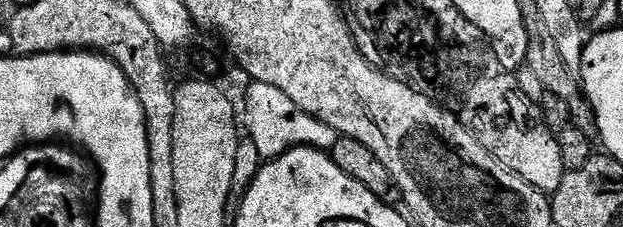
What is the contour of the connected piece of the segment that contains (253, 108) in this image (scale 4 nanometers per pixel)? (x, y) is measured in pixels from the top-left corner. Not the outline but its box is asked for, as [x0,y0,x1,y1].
[242,81,338,161]

